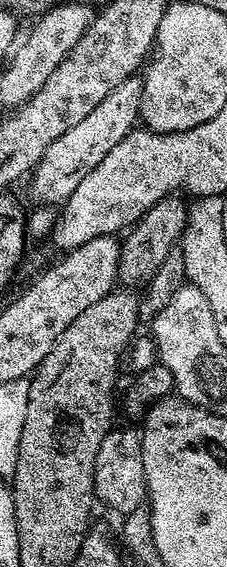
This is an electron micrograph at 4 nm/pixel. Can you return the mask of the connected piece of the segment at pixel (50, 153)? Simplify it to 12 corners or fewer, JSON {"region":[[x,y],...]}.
{"region":[[141,79],[120,83],[51,141],[33,175],[61,205],[141,114]]}

